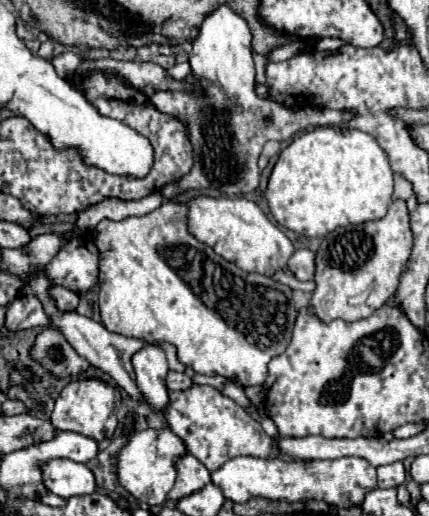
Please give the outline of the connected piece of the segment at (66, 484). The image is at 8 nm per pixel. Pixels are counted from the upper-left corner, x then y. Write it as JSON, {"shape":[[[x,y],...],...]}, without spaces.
{"shape":[[[50,460],[44,466],[44,484],[52,494],[62,498],[92,494],[96,490],[92,470],[72,460]]]}

